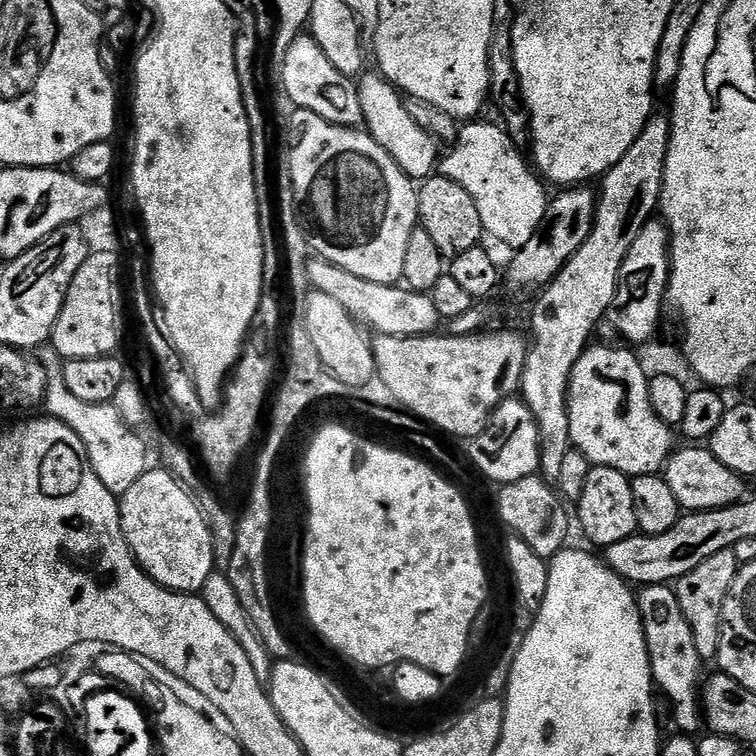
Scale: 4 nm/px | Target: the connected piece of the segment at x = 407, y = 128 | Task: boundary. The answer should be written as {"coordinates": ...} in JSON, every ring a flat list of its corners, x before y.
{"coordinates":[[379,74,359,77,358,87,364,114,363,127,371,134,374,142,394,158,394,162,414,182,423,182,437,171,442,159,441,145,410,114,404,105,405,97,389,80]]}

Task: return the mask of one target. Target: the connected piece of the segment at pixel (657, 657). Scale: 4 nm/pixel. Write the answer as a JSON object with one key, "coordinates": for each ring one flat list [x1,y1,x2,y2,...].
{"coordinates":[[666,584,641,587,636,598,636,604,640,607,640,617,646,634,653,685,658,689,659,695,661,692,672,703,672,720,680,727,677,729,684,734,696,734,699,728,705,727,701,688,706,662,698,654,698,646,694,646,694,633,690,630,690,622,686,622,686,614,682,614,682,606,678,606,675,587]]}

